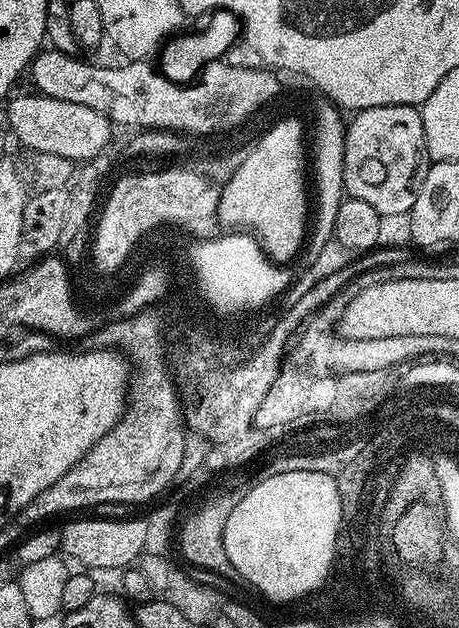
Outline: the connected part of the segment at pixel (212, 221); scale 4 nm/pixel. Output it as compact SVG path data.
M163 169L123 176L112 187L101 213L98 212L90 258L103 269L113 269L125 257L137 235L155 221L187 219L189 229L205 235L213 233L213 229L221 229L217 213L219 192L220 188L208 176L195 169Z

